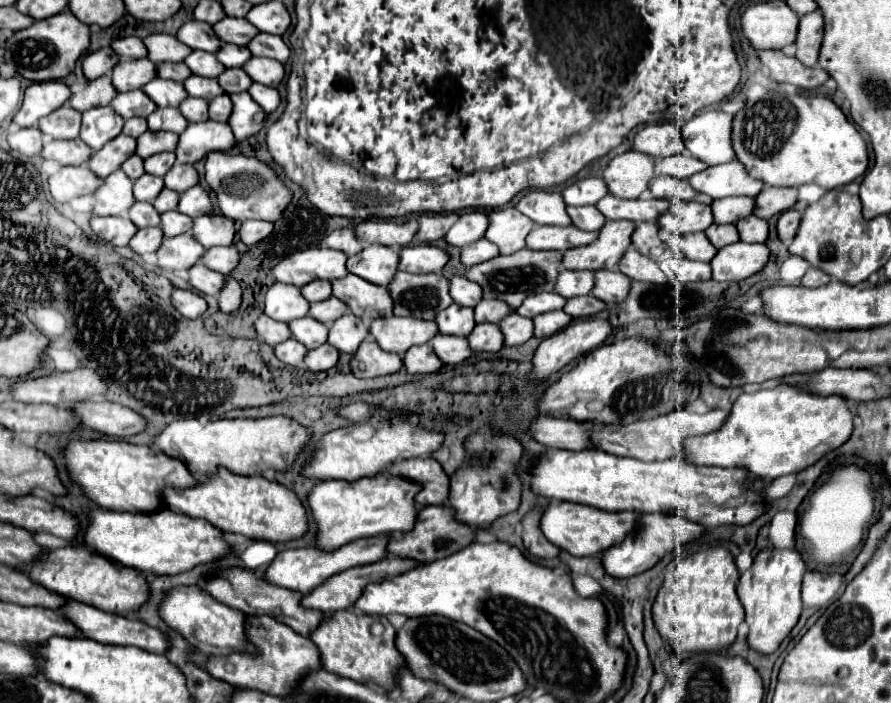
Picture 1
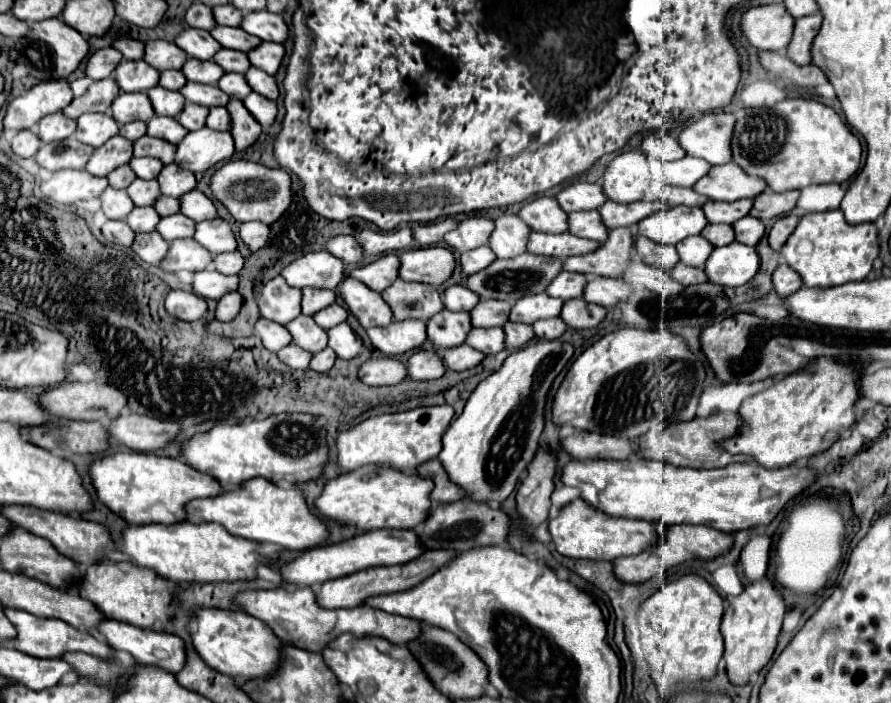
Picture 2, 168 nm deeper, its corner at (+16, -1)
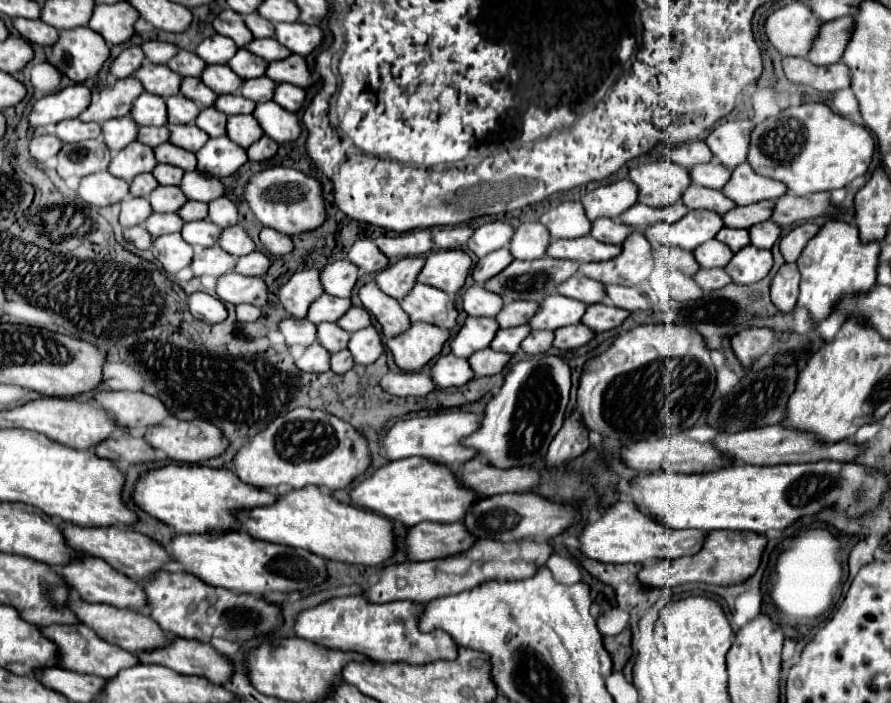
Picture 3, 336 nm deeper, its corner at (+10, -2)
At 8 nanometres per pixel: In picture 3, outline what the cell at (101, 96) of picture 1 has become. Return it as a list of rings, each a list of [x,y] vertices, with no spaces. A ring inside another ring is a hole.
[[[136,77],[118,79],[116,83],[104,87],[100,93],[94,95],[90,107],[80,115],[80,119],[104,123],[114,117],[126,117],[132,109],[134,99],[138,99],[142,91],[144,87]]]

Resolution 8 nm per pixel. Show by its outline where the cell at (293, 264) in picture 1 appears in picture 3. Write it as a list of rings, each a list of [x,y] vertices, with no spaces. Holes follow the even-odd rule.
[[[348,259],[322,267],[324,291],[334,297],[350,297],[358,281],[358,267]]]

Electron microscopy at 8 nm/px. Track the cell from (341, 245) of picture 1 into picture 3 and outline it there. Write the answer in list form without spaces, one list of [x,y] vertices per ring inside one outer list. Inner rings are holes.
[[[358,239],[348,251],[348,259],[358,265],[362,273],[378,273],[390,263],[390,259],[370,239]]]

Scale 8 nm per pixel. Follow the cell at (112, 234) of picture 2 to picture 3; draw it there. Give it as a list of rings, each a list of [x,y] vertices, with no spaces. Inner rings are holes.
[[[132,227],[132,229],[126,229],[124,231],[124,237],[132,243],[136,243],[138,249],[150,249],[152,247],[152,235],[144,229],[144,227]]]

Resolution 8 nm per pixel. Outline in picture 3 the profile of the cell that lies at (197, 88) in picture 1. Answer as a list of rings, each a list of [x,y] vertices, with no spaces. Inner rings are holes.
[[[222,95],[216,103],[216,109],[226,115],[240,115],[240,113],[254,113],[256,103],[242,97],[242,95]]]

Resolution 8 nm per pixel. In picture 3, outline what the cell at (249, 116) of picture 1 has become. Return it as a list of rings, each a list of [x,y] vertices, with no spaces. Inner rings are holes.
[[[264,135],[262,139],[258,139],[258,143],[254,143],[254,145],[248,149],[250,161],[256,161],[256,163],[268,161],[268,159],[272,159],[276,153],[278,153],[278,143],[270,141],[266,135]]]

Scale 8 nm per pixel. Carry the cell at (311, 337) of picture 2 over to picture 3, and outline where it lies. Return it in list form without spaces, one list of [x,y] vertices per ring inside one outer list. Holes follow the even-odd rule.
[[[320,323],[318,325],[318,343],[322,347],[326,347],[330,353],[346,349],[348,341],[350,341],[350,333],[344,331],[342,327],[338,327],[336,323]]]

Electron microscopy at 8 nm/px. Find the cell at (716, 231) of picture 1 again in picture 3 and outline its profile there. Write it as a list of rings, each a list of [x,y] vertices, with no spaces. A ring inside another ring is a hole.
[[[724,227],[716,235],[716,239],[726,243],[736,253],[736,251],[740,251],[742,247],[746,247],[750,243],[750,233],[748,233],[748,229],[730,229],[730,227]]]

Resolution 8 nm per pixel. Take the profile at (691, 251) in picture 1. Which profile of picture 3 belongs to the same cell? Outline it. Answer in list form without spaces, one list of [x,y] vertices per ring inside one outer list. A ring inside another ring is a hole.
[[[712,239],[702,243],[702,247],[694,251],[694,257],[698,259],[702,269],[712,269],[712,267],[726,267],[734,257],[734,253],[730,251],[728,245],[720,243],[718,239]]]

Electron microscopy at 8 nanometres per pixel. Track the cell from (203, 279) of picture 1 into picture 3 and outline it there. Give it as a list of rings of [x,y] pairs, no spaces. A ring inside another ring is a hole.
[[[228,273],[218,279],[216,293],[222,301],[240,305],[240,303],[250,303],[256,307],[268,305],[270,291],[268,285],[262,277],[244,277],[240,273]]]

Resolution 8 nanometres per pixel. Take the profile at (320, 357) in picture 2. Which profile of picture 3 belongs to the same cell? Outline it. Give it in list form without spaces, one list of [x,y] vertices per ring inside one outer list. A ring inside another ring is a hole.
[[[348,349],[338,351],[338,353],[332,355],[332,371],[334,373],[346,373],[352,367],[354,367],[354,359],[352,359],[352,355],[350,355]]]

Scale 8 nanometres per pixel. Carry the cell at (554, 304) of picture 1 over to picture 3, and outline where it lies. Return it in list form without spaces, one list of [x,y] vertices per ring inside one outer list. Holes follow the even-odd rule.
[[[550,295],[544,299],[542,311],[538,311],[538,315],[534,315],[534,319],[530,321],[530,327],[556,331],[566,325],[576,325],[582,321],[586,307],[586,303],[564,295]]]

